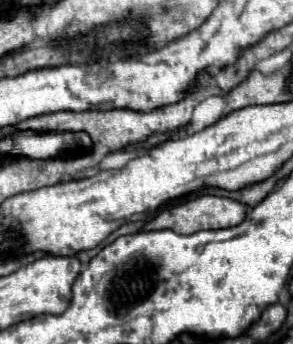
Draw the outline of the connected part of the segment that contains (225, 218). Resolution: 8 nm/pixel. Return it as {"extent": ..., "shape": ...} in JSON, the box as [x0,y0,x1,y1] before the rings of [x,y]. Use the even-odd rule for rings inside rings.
{"extent":[144,195,246,235],"shape":[[[198,195],[192,197],[188,201],[184,201],[182,205],[164,209],[162,213],[158,213],[152,221],[148,221],[144,225],[144,231],[154,231],[154,229],[170,229],[174,233],[180,235],[190,235],[202,229],[224,229],[224,227],[234,227],[240,225],[246,217],[246,205],[228,197],[216,197],[216,195]]]}

